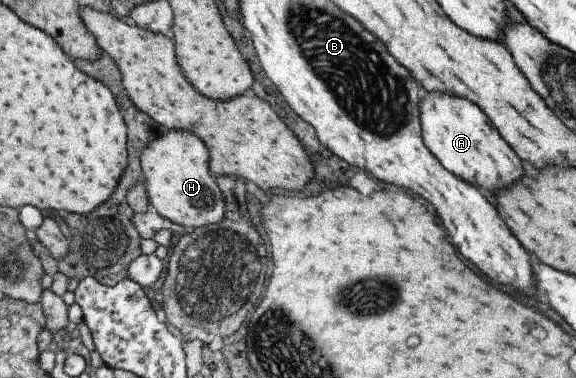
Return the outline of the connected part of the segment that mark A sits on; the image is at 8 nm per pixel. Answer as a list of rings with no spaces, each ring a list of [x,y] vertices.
[[[426,92],[425,98],[418,102],[419,122],[421,127],[421,136],[423,144],[433,153],[433,156],[439,161],[439,164],[452,172],[457,178],[460,178],[467,184],[475,185],[487,196],[492,197],[498,191],[505,189],[505,184],[513,184],[515,180],[521,178],[521,162],[515,156],[515,152],[497,136],[497,130],[489,124],[487,116],[471,102],[459,100],[459,98],[449,96],[449,94],[436,92]]]

